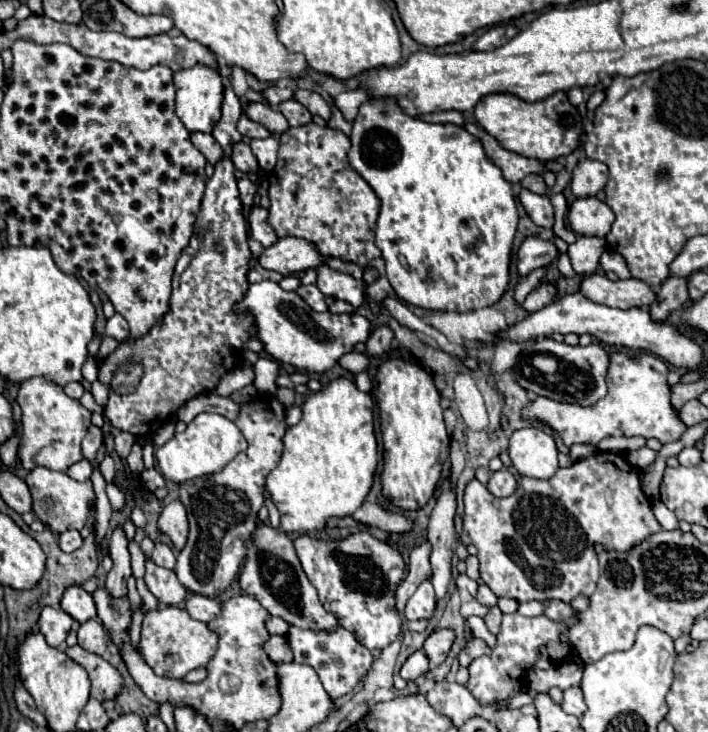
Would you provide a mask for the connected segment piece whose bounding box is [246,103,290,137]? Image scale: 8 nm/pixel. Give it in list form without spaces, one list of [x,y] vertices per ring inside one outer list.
[[[250,103],[246,115],[248,115],[252,121],[264,125],[274,137],[282,135],[282,133],[290,127],[288,121],[286,121],[286,117],[284,117],[280,111],[276,111],[276,109],[270,107],[270,105],[264,105],[264,103]]]

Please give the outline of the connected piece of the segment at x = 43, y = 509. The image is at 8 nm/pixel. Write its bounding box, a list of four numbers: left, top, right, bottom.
[26,469,96,533]

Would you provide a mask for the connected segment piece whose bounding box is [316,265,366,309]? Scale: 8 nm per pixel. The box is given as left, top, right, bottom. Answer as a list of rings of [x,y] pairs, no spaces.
[[[320,265],[316,285],[324,295],[346,301],[354,309],[358,309],[364,303],[364,295],[366,295],[364,281],[358,281],[346,273],[332,271],[328,265]]]

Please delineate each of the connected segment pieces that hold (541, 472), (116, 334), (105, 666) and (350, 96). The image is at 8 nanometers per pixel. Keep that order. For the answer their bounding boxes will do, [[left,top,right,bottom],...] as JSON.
[[510,427,558,479],[104,313,130,343],[64,645,124,701],[334,89,370,121]]

